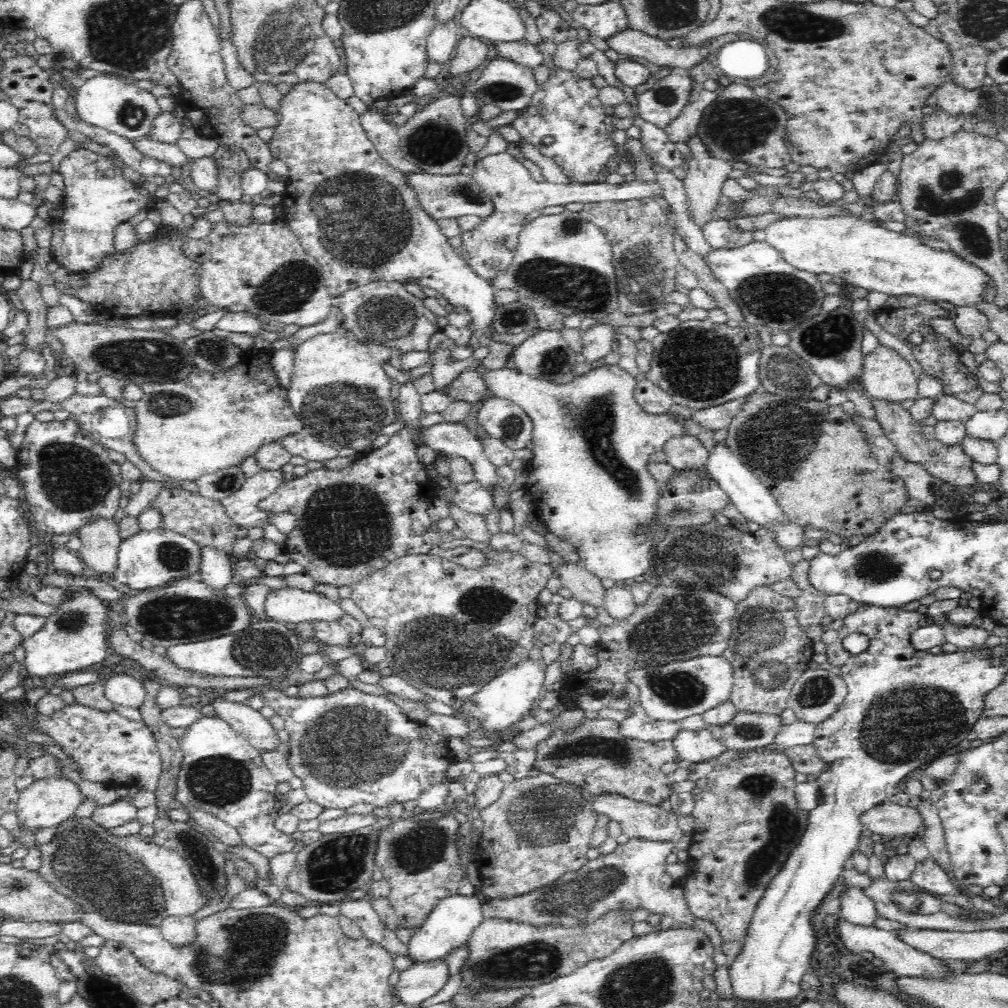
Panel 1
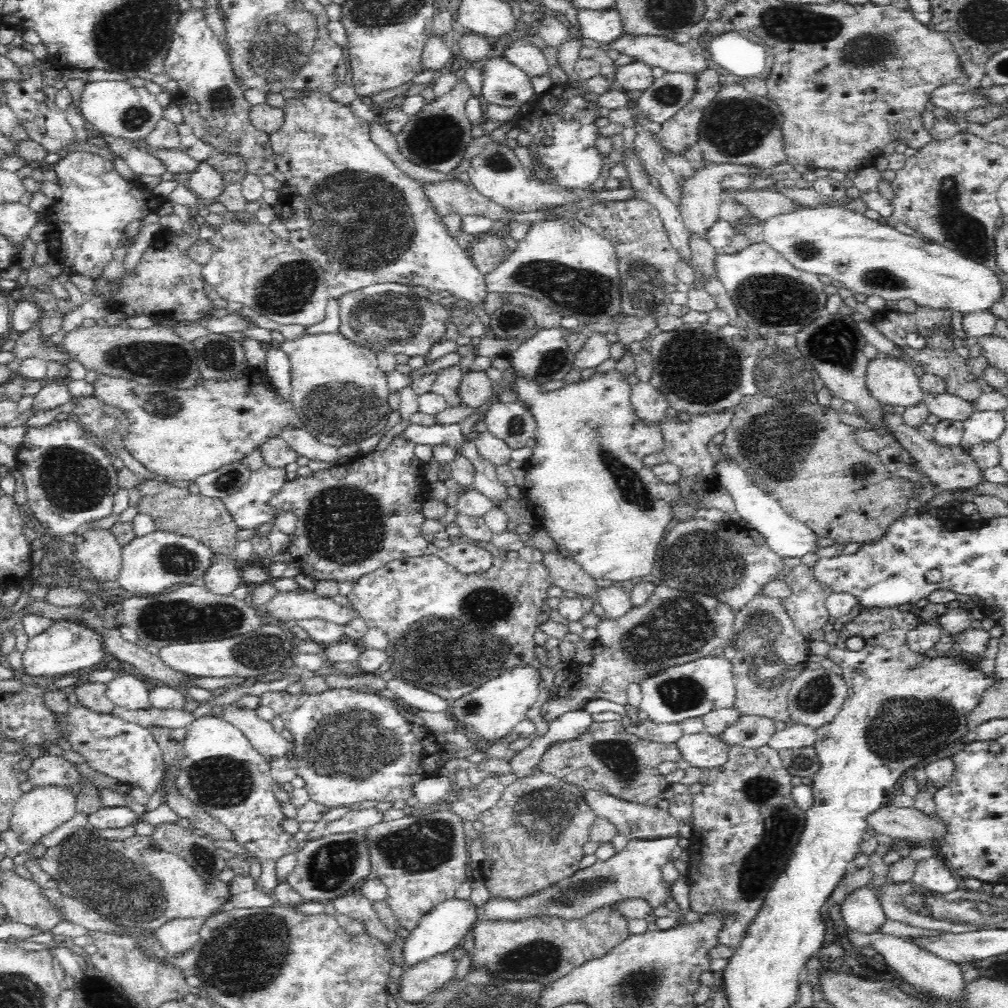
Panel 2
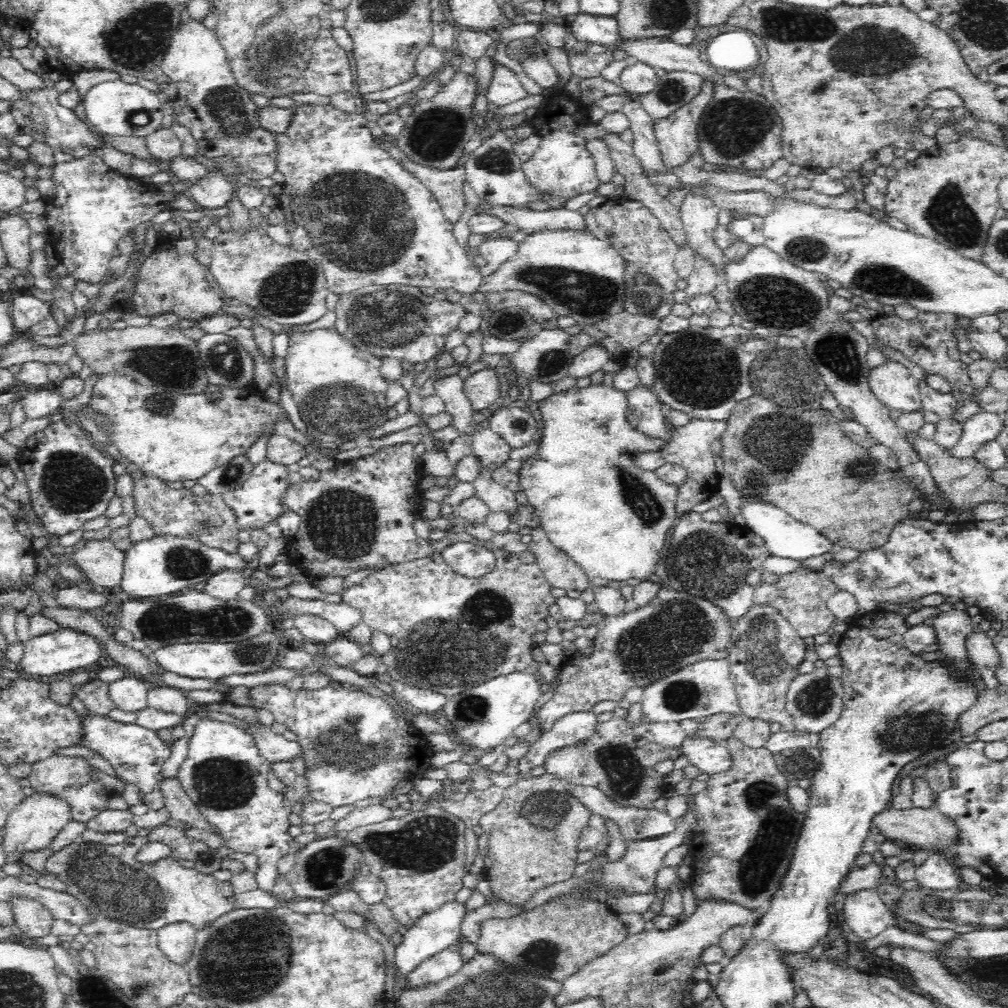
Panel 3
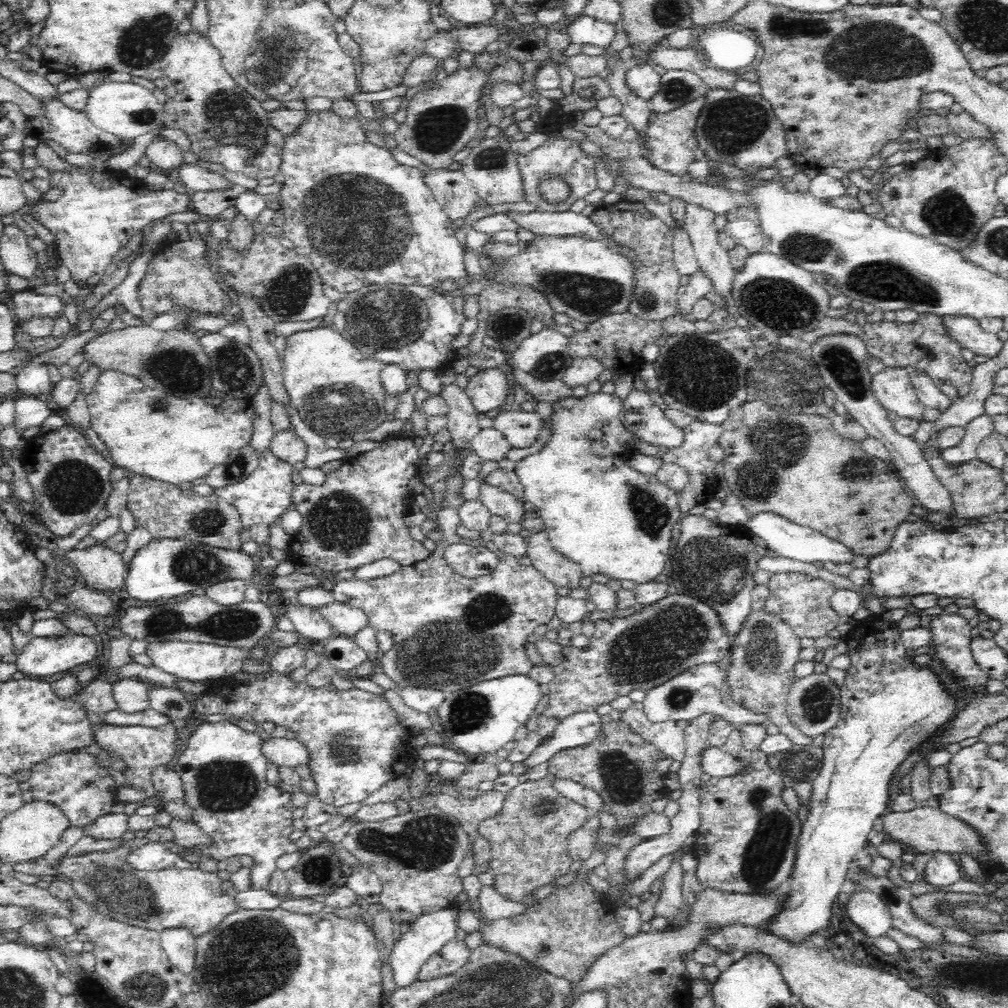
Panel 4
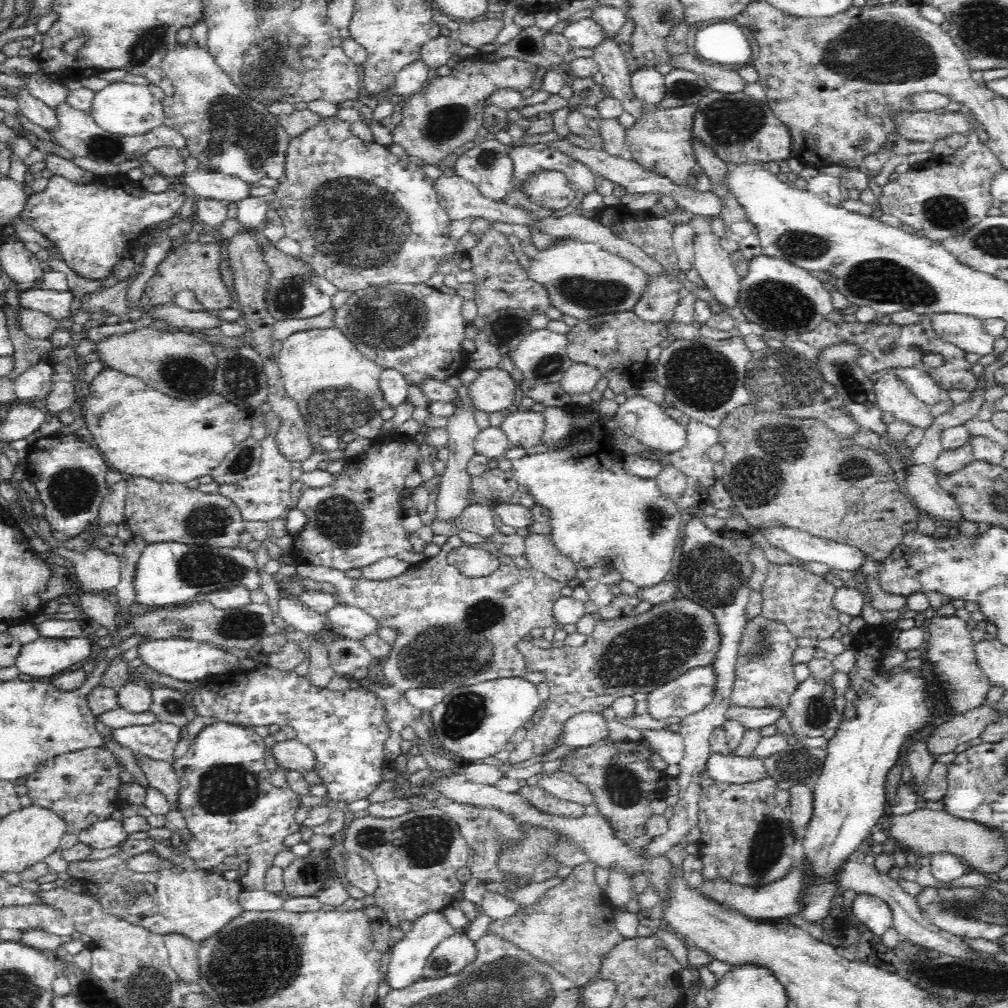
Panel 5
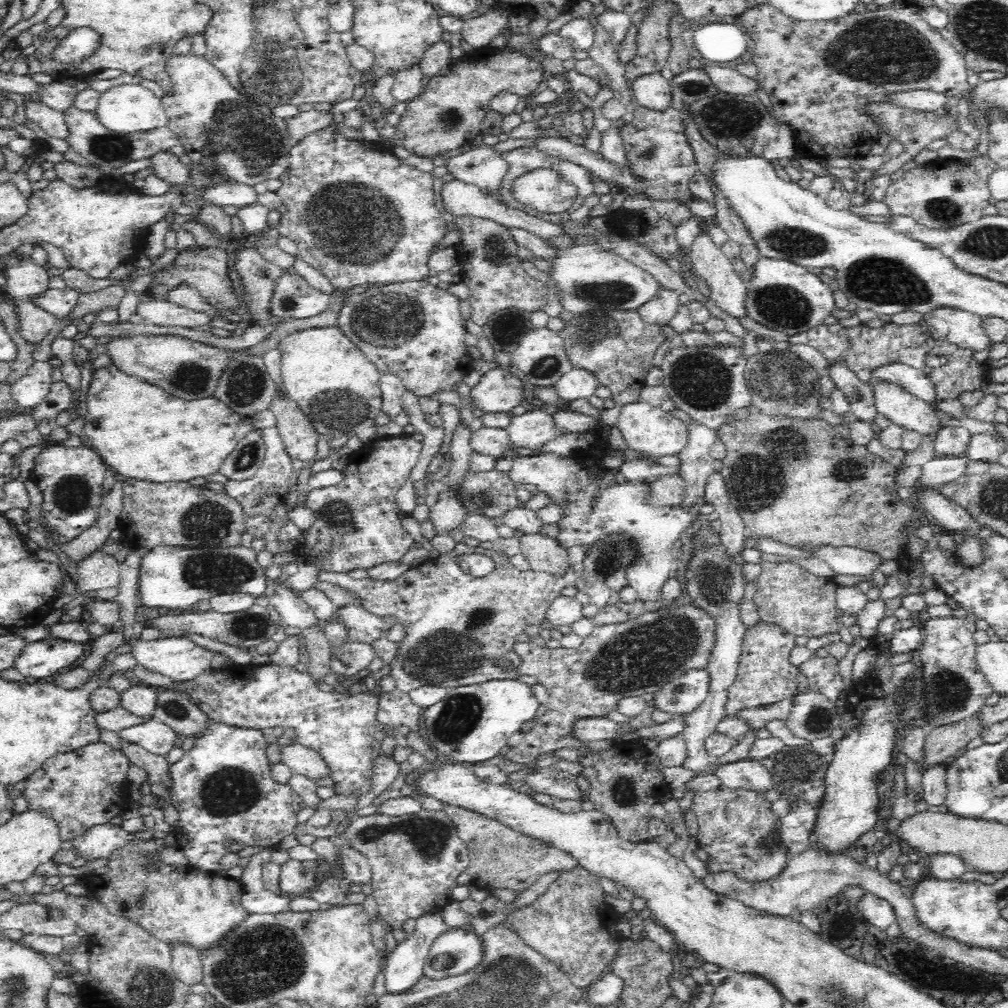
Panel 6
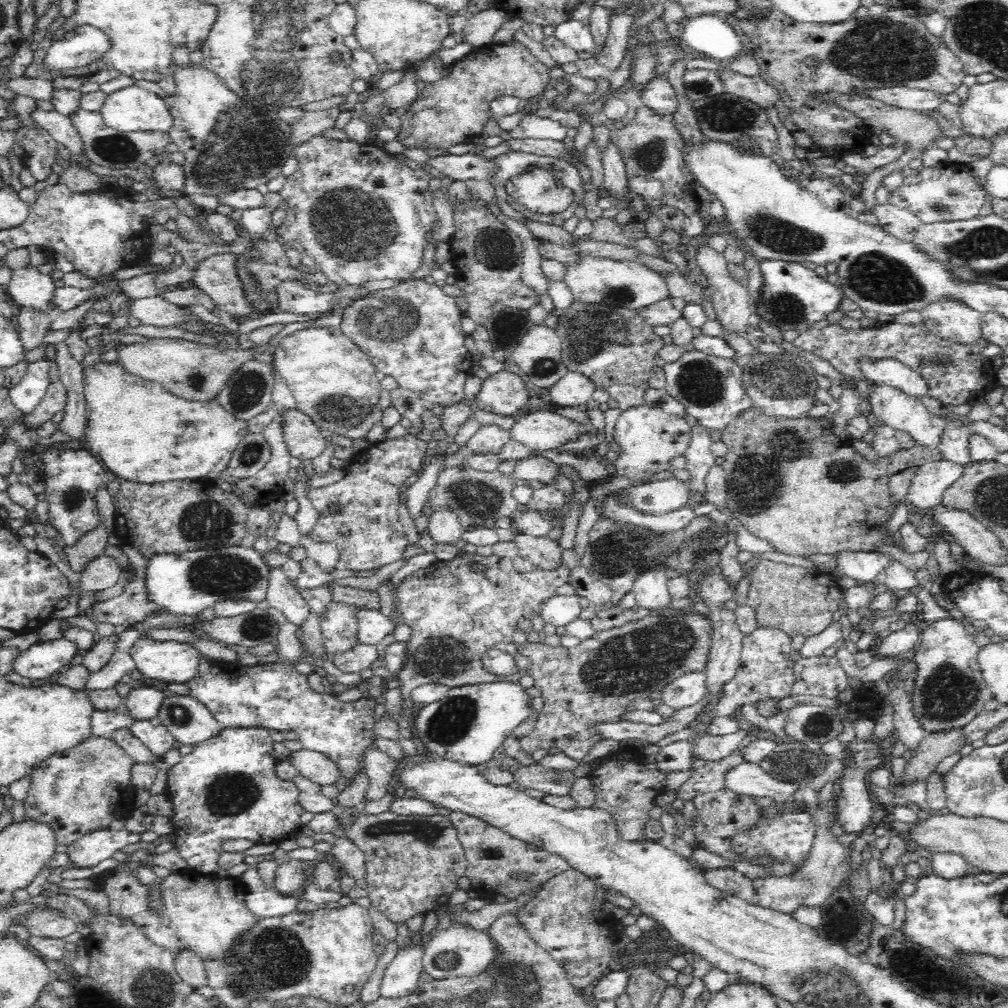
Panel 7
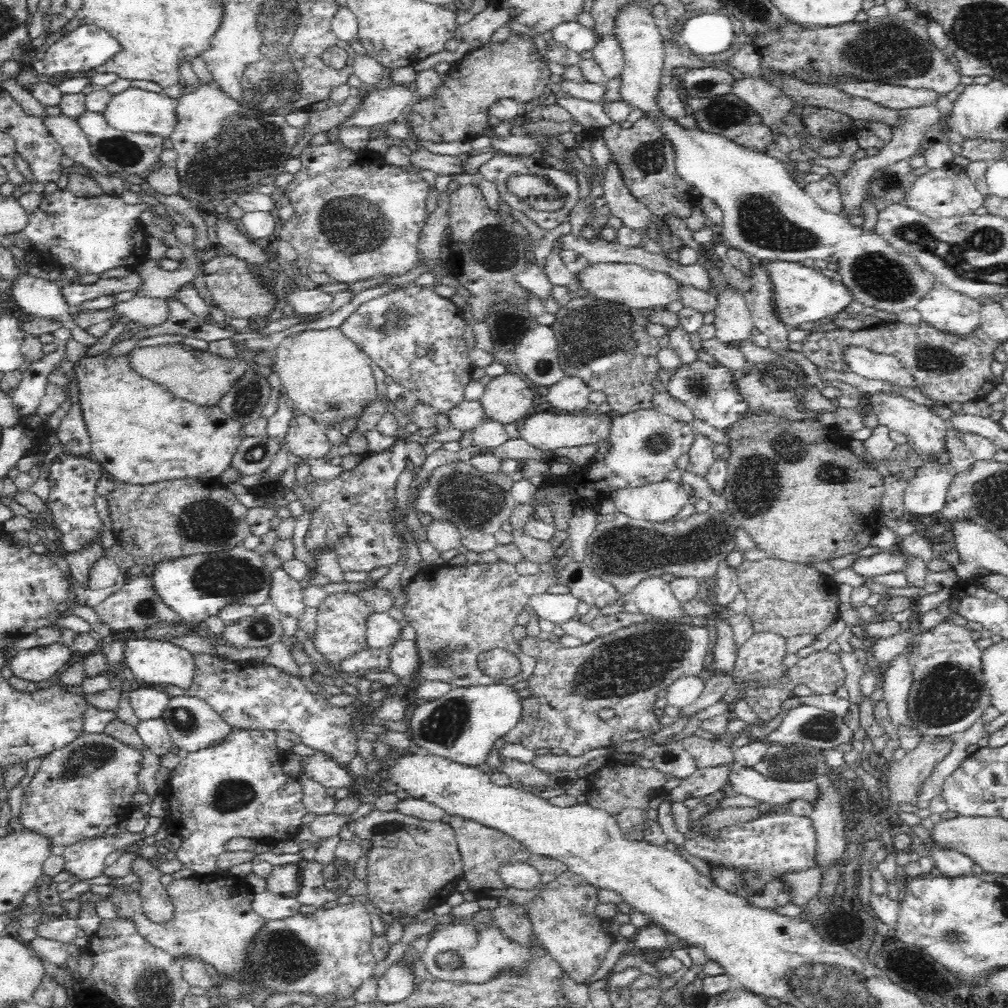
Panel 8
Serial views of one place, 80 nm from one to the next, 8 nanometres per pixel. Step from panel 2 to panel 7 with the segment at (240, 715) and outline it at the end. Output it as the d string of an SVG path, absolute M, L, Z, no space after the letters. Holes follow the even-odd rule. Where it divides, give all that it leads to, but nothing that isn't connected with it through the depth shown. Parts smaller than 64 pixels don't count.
M302 748L298 752L291 753L289 760L300 775L321 786L333 786L343 780L337 764L324 753Z

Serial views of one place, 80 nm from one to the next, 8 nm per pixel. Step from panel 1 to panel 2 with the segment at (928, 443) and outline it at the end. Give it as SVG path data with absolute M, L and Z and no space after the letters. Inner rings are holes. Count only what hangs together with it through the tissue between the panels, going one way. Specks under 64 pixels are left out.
M893 408L886 410L886 423L889 430L896 436L896 439L914 457L914 462L920 465L924 475L928 476L931 483L939 488L940 491L950 492L950 494L968 494L970 490L976 490L982 482L986 482L982 475L982 467L974 460L969 453L962 452L960 446L942 447L934 440L926 440L920 435L918 429L910 428L902 422L901 413L894 412Z

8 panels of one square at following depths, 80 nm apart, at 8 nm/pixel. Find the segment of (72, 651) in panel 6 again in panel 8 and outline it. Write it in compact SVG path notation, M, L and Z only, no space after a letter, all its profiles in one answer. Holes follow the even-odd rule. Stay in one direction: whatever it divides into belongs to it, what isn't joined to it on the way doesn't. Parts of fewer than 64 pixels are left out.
M63 642L38 648L27 648L16 651L10 657L7 666L10 674L28 680L28 682L44 682L58 675L58 670L70 660L74 649Z

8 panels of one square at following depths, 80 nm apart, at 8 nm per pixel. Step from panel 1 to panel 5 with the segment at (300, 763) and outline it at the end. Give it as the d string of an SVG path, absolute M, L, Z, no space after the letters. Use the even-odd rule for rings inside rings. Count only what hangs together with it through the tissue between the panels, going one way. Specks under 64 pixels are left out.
M266 664L260 670L234 669L224 674L208 675L196 681L196 690L189 695L196 712L200 716L210 716L218 722L227 722L234 726L291 726L296 731L296 739L309 746L316 753L317 772L326 788L326 798L335 802L359 802L376 790L380 781L382 768L388 766L384 756L385 741L389 738L391 730L384 722L382 715L385 712L383 700L367 691L361 685L343 691L314 686L306 676L299 676L294 670L280 670Z

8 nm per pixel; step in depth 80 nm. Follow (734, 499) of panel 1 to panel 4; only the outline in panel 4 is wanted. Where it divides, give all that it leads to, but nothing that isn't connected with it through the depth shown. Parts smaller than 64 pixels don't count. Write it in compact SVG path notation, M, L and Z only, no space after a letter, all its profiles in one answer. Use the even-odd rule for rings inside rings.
M758 514L754 518L749 518L744 524L754 535L759 536L766 544L767 548L774 551L777 556L792 558L800 562L832 562L832 564L852 564L856 560L856 553L843 542L832 540L811 528L792 524L781 516L775 514Z

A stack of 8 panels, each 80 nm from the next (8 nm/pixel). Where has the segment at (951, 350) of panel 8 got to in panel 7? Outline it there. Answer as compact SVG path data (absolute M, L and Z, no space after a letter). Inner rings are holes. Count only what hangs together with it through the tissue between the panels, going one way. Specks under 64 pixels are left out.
M896 322L890 324L883 324L876 328L860 328L858 330L846 330L840 323L831 324L822 328L822 330L808 328L799 333L799 336L792 341L794 348L802 348L806 354L812 354L820 360L829 362L836 371L842 375L864 381L864 377L860 375L860 369L856 367L856 358L896 358L899 362L906 364L910 369L916 373L921 374L922 379L927 384L927 395L940 400L945 406L968 403L970 398L984 397L990 389L996 385L996 377L991 367L991 360L982 356L984 348L990 345L988 339L982 337L974 343L966 344L962 342L953 342L952 339L939 338L932 334L924 323L906 325Z

